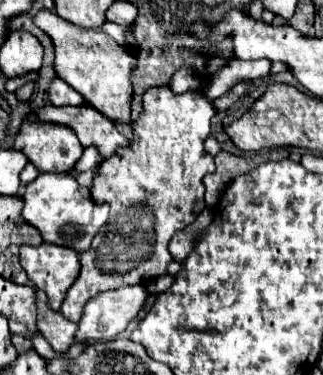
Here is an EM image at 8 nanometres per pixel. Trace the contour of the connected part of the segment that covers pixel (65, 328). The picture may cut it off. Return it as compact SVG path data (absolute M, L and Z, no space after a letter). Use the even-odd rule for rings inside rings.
M36 290L38 300L38 326L42 336L52 344L58 354L66 354L74 342L78 326L68 322L60 312L48 308L48 298L44 292Z

